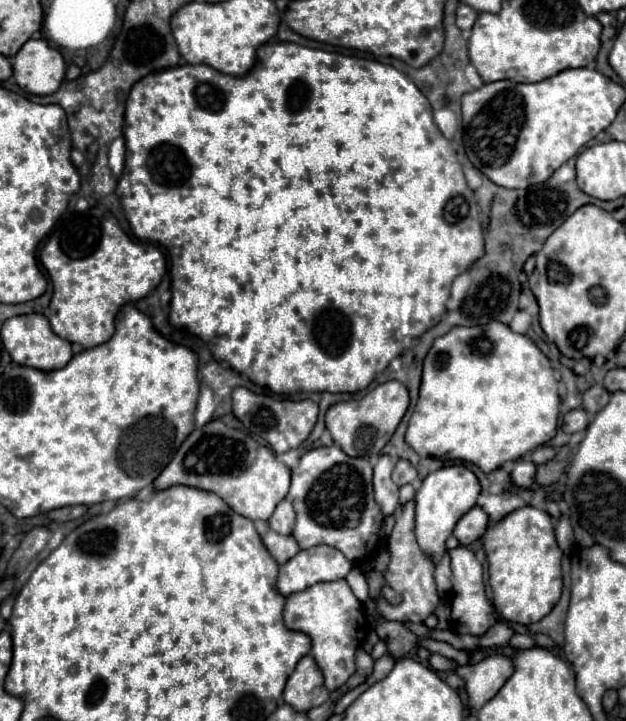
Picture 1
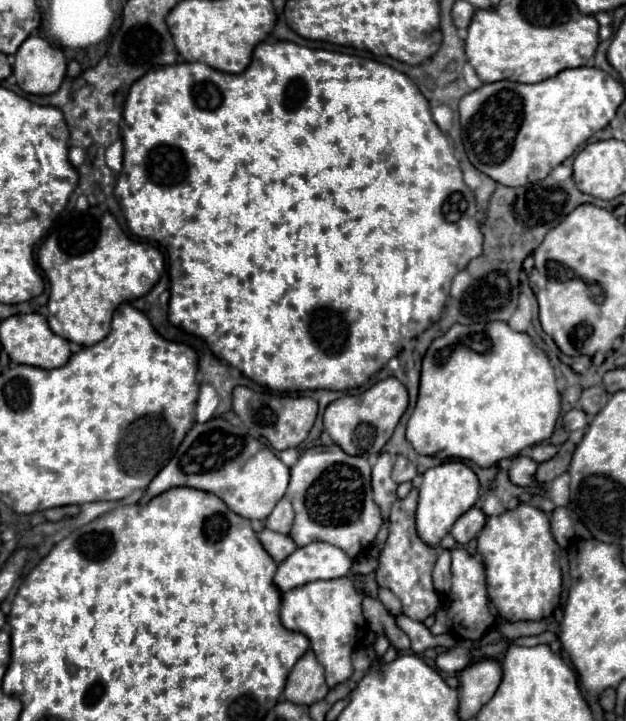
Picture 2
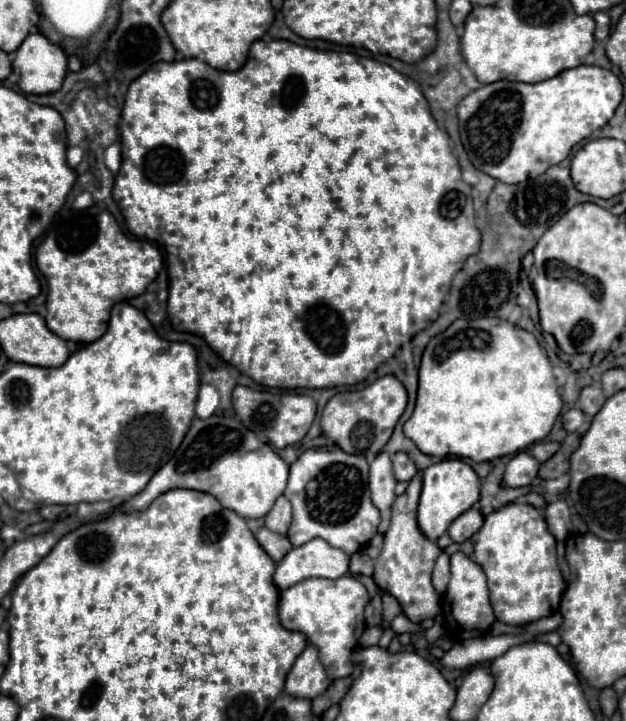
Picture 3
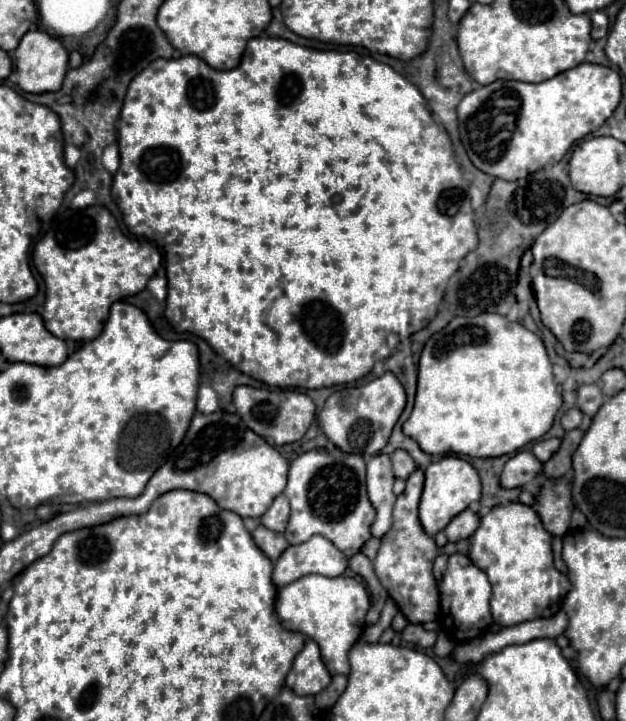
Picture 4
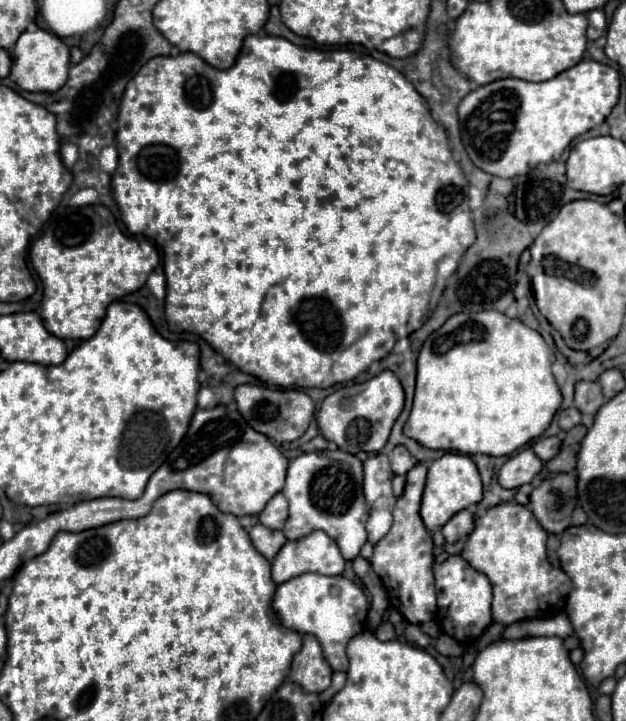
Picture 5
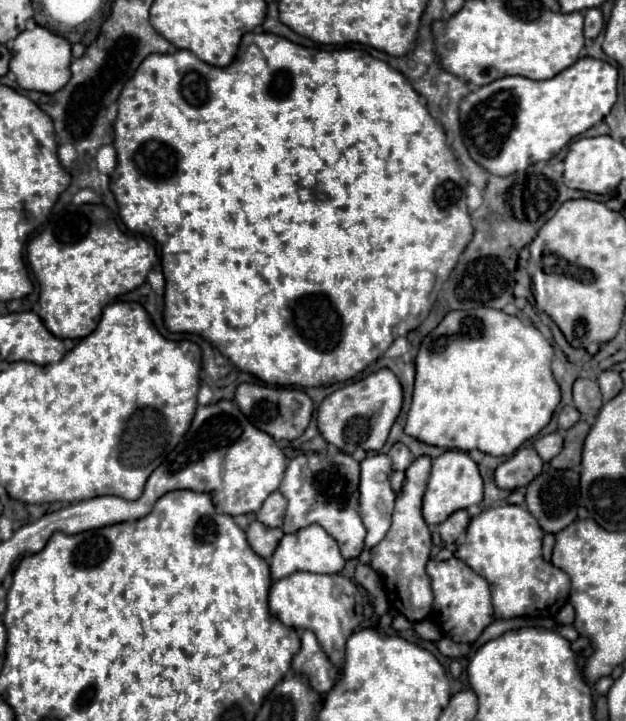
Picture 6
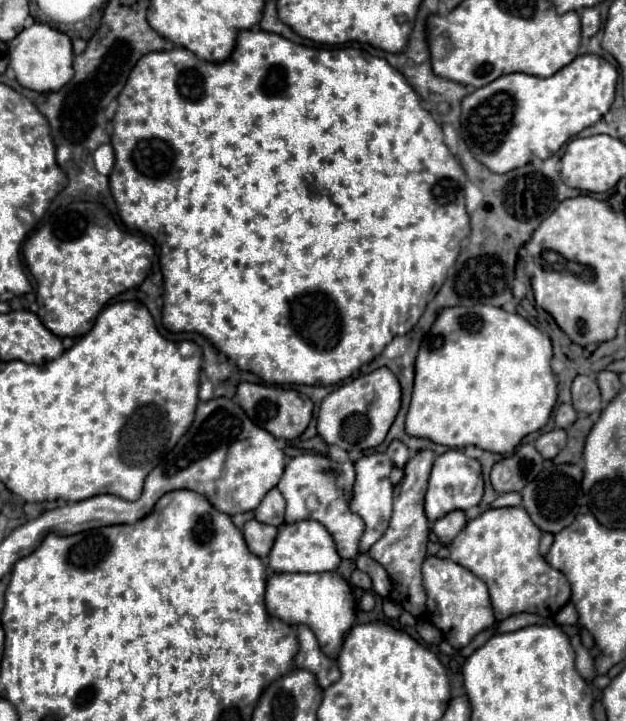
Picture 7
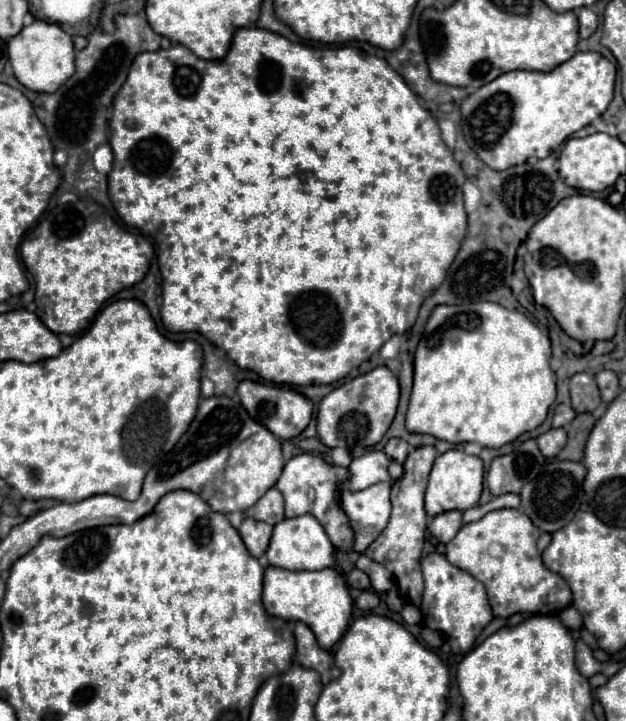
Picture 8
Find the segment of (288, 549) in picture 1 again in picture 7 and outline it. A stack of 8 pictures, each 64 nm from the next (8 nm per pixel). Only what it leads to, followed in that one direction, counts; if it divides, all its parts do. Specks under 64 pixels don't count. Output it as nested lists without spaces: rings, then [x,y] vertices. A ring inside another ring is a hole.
[[[250,520],[244,526],[244,538],[252,554],[266,558],[274,546],[274,540],[278,536],[278,528],[262,524],[258,520]]]

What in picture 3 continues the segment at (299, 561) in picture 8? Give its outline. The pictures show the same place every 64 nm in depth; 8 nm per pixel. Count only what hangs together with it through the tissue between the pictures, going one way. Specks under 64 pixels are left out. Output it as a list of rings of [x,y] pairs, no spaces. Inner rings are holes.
[[[316,538],[304,546],[292,548],[284,560],[278,562],[274,584],[286,590],[306,578],[340,578],[348,574],[350,558],[346,552]]]

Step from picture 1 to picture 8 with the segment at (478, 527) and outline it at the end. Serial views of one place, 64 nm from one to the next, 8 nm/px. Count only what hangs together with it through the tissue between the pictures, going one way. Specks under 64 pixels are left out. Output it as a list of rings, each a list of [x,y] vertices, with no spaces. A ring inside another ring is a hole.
[[[450,510],[440,516],[434,516],[428,524],[428,530],[438,538],[438,542],[448,544],[448,540],[452,540],[452,536],[456,536],[456,532],[462,528],[462,524],[464,524],[462,512]]]

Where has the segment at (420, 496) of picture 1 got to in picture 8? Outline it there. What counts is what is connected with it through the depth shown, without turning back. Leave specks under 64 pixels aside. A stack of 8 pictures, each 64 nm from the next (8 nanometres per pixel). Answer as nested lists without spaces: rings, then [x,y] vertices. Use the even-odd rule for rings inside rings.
[[[448,450],[440,454],[434,462],[434,468],[430,472],[428,480],[428,490],[426,490],[426,514],[430,518],[448,512],[448,510],[468,510],[478,504],[480,494],[482,494],[482,482],[484,482],[484,470],[482,470],[482,460],[476,456],[468,456],[462,450]]]

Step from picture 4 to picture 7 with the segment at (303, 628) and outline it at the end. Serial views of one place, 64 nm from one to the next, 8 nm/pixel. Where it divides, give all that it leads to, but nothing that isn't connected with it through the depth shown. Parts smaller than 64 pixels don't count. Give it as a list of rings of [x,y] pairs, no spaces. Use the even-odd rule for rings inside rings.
[[[336,572],[324,574],[272,574],[266,584],[266,608],[270,616],[290,626],[306,624],[316,634],[322,652],[336,660],[346,632],[356,622],[356,596]]]

